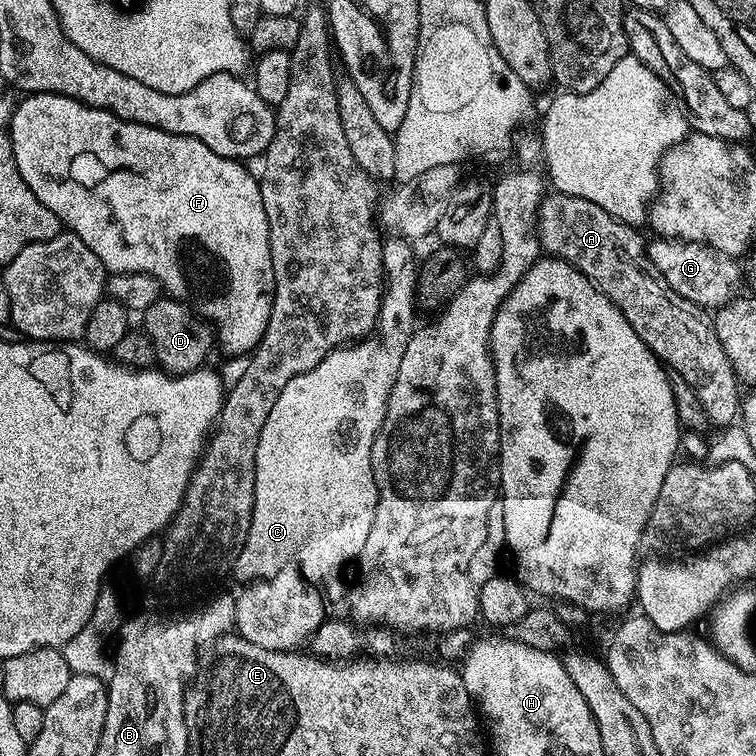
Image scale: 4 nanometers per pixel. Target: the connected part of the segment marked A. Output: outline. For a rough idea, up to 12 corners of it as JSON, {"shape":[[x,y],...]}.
{"shape":[[582,198],[540,204],[543,251],[618,305],[735,425],[742,388],[705,309],[654,271],[639,227]]}

